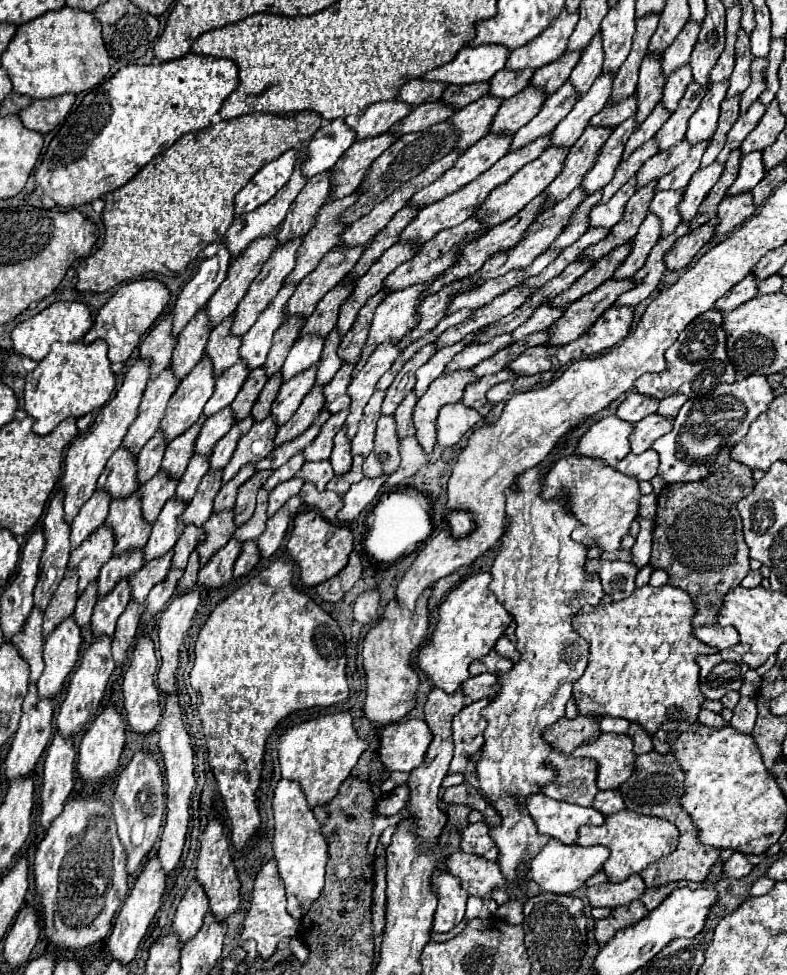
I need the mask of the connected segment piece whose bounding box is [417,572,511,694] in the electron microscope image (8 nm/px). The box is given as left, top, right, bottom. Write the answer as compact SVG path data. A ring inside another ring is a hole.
M481 572L465 578L461 586L451 590L447 600L439 606L439 616L433 634L417 652L417 666L431 680L433 688L441 688L445 694L457 692L457 688L469 678L469 664L487 656L499 636L511 624L511 614L489 590L491 580L489 572Z

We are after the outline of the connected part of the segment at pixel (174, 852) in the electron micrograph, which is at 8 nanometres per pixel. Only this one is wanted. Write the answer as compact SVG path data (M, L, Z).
M169 694L165 700L165 710L163 718L159 722L159 748L163 752L163 762L165 762L165 778L167 778L167 818L165 818L165 828L161 834L161 846L159 846L159 858L163 864L165 872L173 872L175 866L181 860L181 852L185 846L185 836L189 828L189 798L195 786L195 768L193 768L193 748L189 734L185 730L183 718L181 718L181 708L177 702L177 696Z

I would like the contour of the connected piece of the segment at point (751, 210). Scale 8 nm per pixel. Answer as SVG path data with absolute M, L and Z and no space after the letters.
M739 192L733 196L725 196L719 202L719 226L717 234L729 234L735 230L739 224L743 224L747 218L755 214L755 204L753 204L753 194L751 192Z

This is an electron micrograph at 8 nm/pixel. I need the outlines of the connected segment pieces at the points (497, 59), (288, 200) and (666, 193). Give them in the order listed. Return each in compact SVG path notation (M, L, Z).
M487 44L487 46L465 46L457 52L455 60L429 70L423 80L437 80L445 84L473 84L485 82L499 72L509 58L509 50L501 44Z
M297 162L295 170L291 174L291 180L281 188L281 192L277 192L269 202L265 202L257 210L249 212L249 214L241 214L233 220L233 226L223 236L229 252L237 258L241 254L241 250L245 250L245 246L249 246L249 242L261 238L263 234L271 234L273 228L277 228L283 222L289 206L293 204L293 200L297 198L297 194L305 186L305 182L307 182L307 178L303 176L301 166Z
M659 190L655 192L655 198L651 202L651 212L657 214L661 218L661 226L663 226L663 234L667 236L675 230L675 226L681 222L681 214L677 210L677 204L683 198L683 190Z

